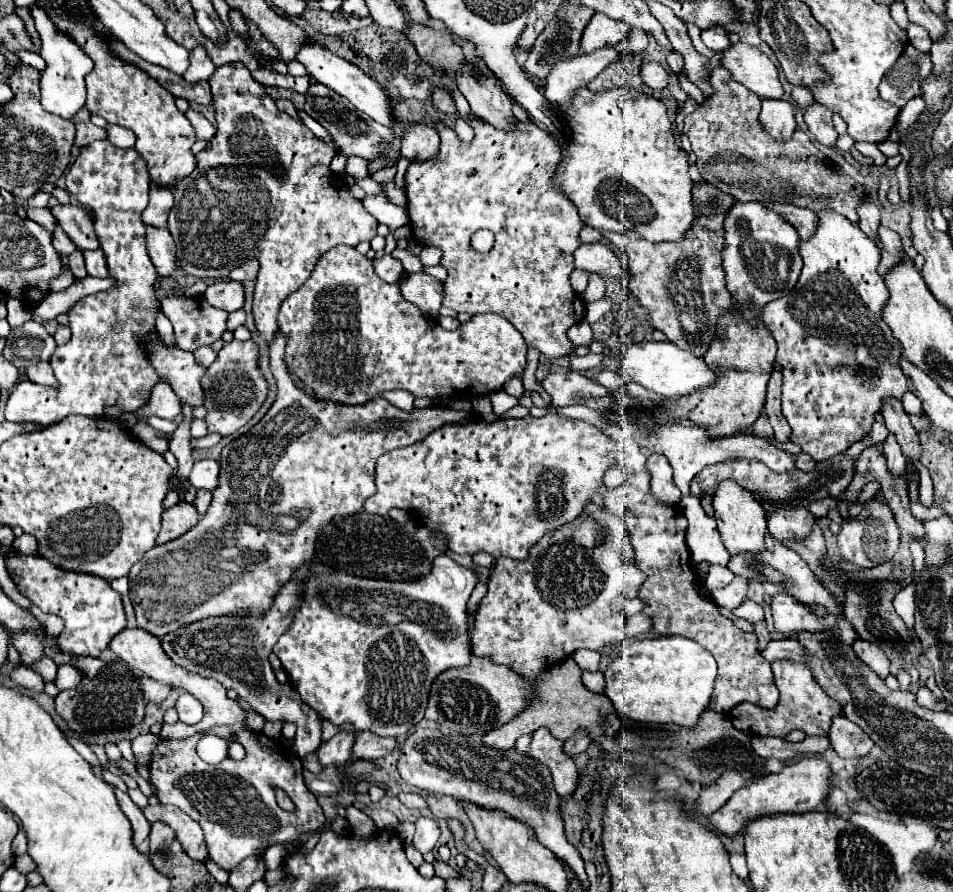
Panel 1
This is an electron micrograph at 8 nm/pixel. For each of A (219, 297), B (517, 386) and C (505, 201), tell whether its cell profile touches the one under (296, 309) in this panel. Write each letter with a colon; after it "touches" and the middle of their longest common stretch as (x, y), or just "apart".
A: apart
B: touches (509, 378)
C: touches (507, 321)

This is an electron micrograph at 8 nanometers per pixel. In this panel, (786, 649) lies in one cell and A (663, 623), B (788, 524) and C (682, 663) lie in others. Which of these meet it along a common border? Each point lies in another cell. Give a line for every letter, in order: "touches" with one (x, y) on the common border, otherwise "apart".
A: touches (764, 658)
B: apart
C: apart

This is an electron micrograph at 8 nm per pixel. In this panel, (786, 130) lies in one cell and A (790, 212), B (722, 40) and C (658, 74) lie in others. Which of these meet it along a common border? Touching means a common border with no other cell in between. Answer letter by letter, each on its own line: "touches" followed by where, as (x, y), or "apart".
A: apart
B: apart
C: apart

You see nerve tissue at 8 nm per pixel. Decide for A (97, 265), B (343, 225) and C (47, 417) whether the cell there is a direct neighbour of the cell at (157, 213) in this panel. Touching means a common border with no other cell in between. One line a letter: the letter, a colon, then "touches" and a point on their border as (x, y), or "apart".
A: apart
B: touches (170, 208)
C: touches (146, 205)

